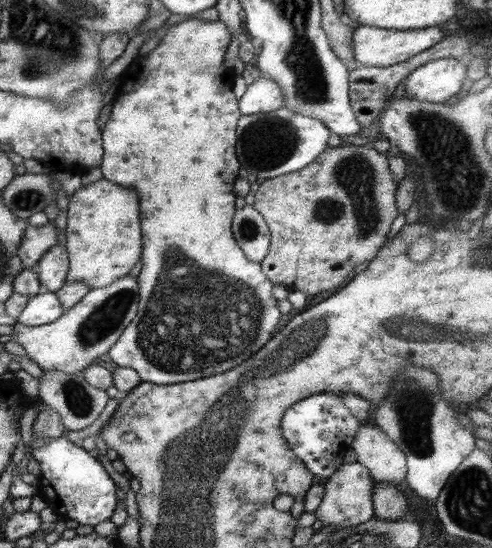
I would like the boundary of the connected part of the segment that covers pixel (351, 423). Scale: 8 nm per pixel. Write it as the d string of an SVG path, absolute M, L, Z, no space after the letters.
M333 394L312 395L284 412L280 428L294 455L301 459L314 475L323 480L336 473L344 464L344 456L351 451L351 443L362 423L344 406L342 398Z

